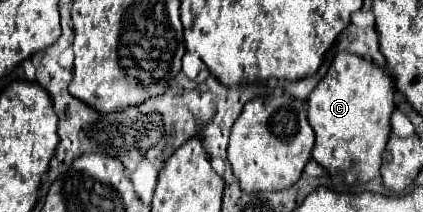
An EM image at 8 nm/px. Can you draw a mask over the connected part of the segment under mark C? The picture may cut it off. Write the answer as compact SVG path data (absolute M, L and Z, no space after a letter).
M338 52L328 74L318 82L308 98L308 122L314 128L316 142L312 158L330 174L340 174L348 184L362 184L380 174L382 152L390 138L390 114L394 110L394 82L374 62L368 62L350 52Z

